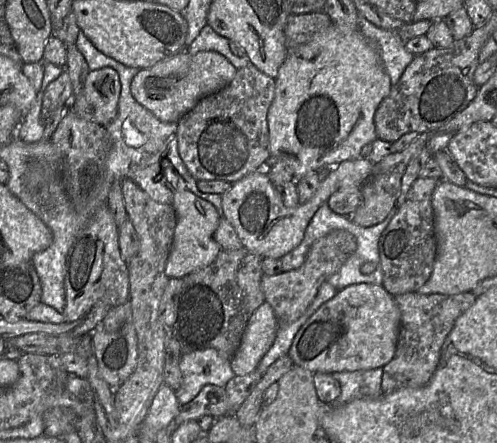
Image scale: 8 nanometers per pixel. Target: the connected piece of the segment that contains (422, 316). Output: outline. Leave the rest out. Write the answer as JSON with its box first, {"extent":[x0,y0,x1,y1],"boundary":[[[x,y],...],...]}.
{"extent":[382,291,477,394],"boundary":[[[468,291],[453,295],[408,292],[396,295],[394,299],[401,314],[400,330],[395,355],[382,368],[382,394],[389,394],[400,388],[422,387],[430,381],[439,364],[446,337],[456,320],[477,298]]]}

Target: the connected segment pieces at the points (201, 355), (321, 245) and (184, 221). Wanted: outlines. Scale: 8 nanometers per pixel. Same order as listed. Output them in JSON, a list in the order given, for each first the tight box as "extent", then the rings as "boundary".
[{"extent":[176,348,235,406],"boundary":[[[212,348],[182,354],[180,370],[183,382],[176,395],[181,406],[192,401],[205,385],[225,388],[235,376],[230,361]]]},{"extent":[261,230,357,327],"boundary":[[[333,230],[313,243],[299,268],[272,276],[263,275],[261,289],[265,302],[273,308],[279,327],[295,321],[305,312],[316,297],[321,284],[327,282],[327,279],[341,268],[356,249],[357,242],[354,235],[346,230]]]},{"extent":[165,190,222,279],"boundary":[[[180,190],[175,192],[172,205],[177,223],[165,267],[165,273],[169,279],[183,278],[194,271],[209,266],[222,251],[215,239],[221,216],[210,202],[196,196],[189,190]]]}]

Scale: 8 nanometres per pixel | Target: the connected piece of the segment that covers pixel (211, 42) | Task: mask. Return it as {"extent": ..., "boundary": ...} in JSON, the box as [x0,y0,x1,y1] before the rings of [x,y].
{"extent":[186,24,251,69],"boundary":[[[206,24],[195,38],[195,40],[186,47],[186,52],[196,54],[200,51],[216,51],[226,57],[236,69],[243,68],[251,63],[250,59],[234,55],[229,47],[229,40],[217,34],[208,24]]]}

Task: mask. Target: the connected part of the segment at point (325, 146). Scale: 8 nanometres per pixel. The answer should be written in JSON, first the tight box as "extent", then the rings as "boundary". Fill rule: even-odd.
{"extent":[267,23,391,180],"boundary":[[[332,23],[318,31],[308,42],[291,48],[278,69],[275,96],[267,113],[269,163],[284,161],[296,180],[320,168],[360,158],[363,148],[377,139],[374,115],[391,88],[390,77],[377,48],[359,29],[343,32]]]}

